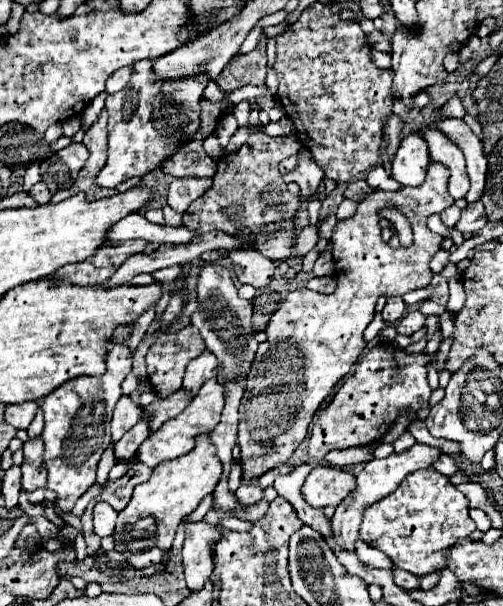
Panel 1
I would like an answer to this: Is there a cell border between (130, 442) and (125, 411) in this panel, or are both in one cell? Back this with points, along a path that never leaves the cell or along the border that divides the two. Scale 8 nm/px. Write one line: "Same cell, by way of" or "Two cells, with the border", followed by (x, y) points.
Two cells, with the border (114, 442), (119, 441), (144, 416)

